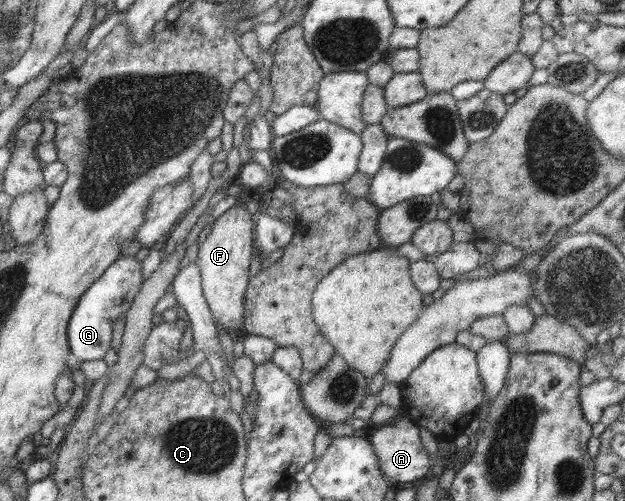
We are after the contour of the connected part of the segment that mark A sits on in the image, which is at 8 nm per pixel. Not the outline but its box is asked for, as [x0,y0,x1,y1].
[370,414,431,482]

